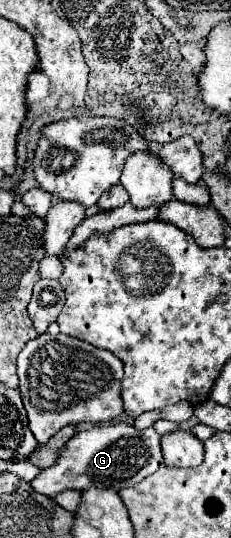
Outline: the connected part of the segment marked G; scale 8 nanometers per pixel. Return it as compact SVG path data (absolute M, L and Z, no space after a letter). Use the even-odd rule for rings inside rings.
M117 422L117 424L109 424L109 426L93 426L89 430L81 430L77 432L61 450L59 456L55 458L55 464L41 470L39 476L31 482L31 488L39 494L45 494L49 498L61 494L61 490L89 490L91 486L95 488L111 488L111 490L121 490L121 488L131 488L137 482L141 482L145 476L153 474L159 466L163 466L163 456L161 456L161 448L159 448L159 434L153 428L145 428L145 430L137 430L135 426L129 426L125 422Z

